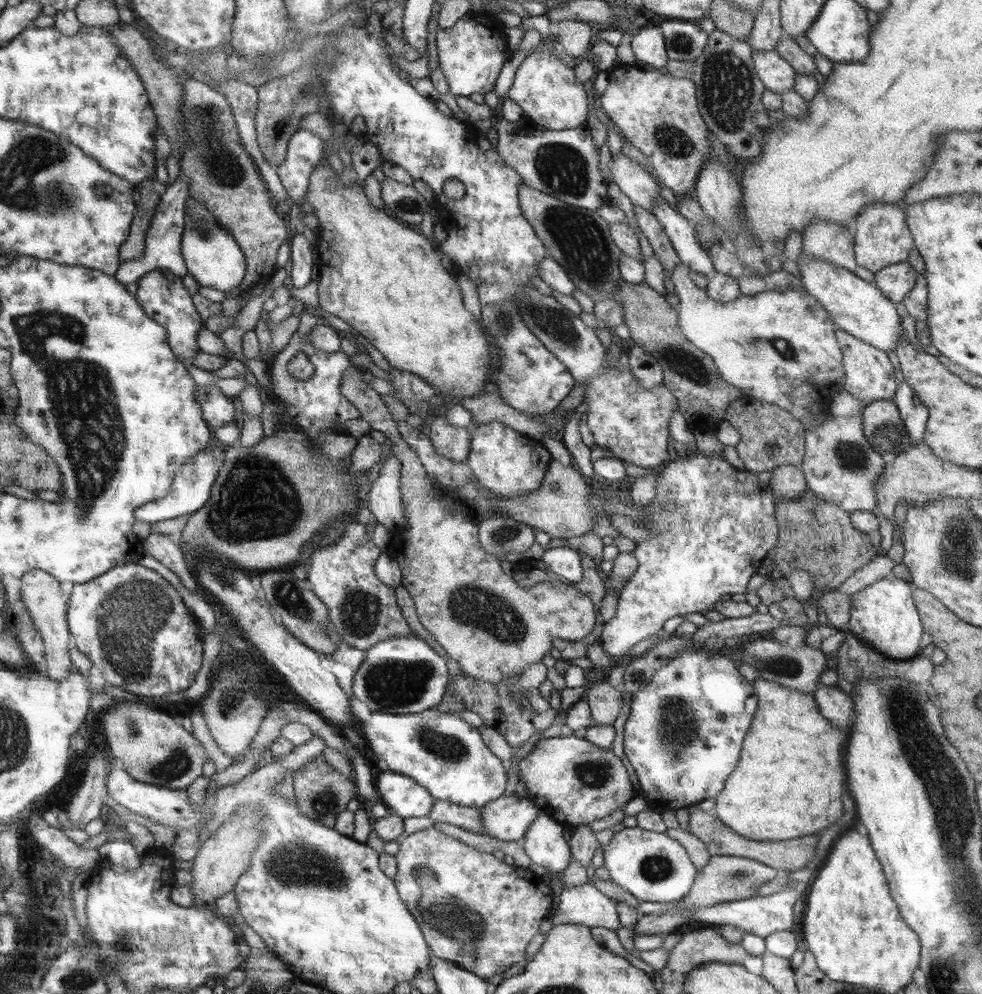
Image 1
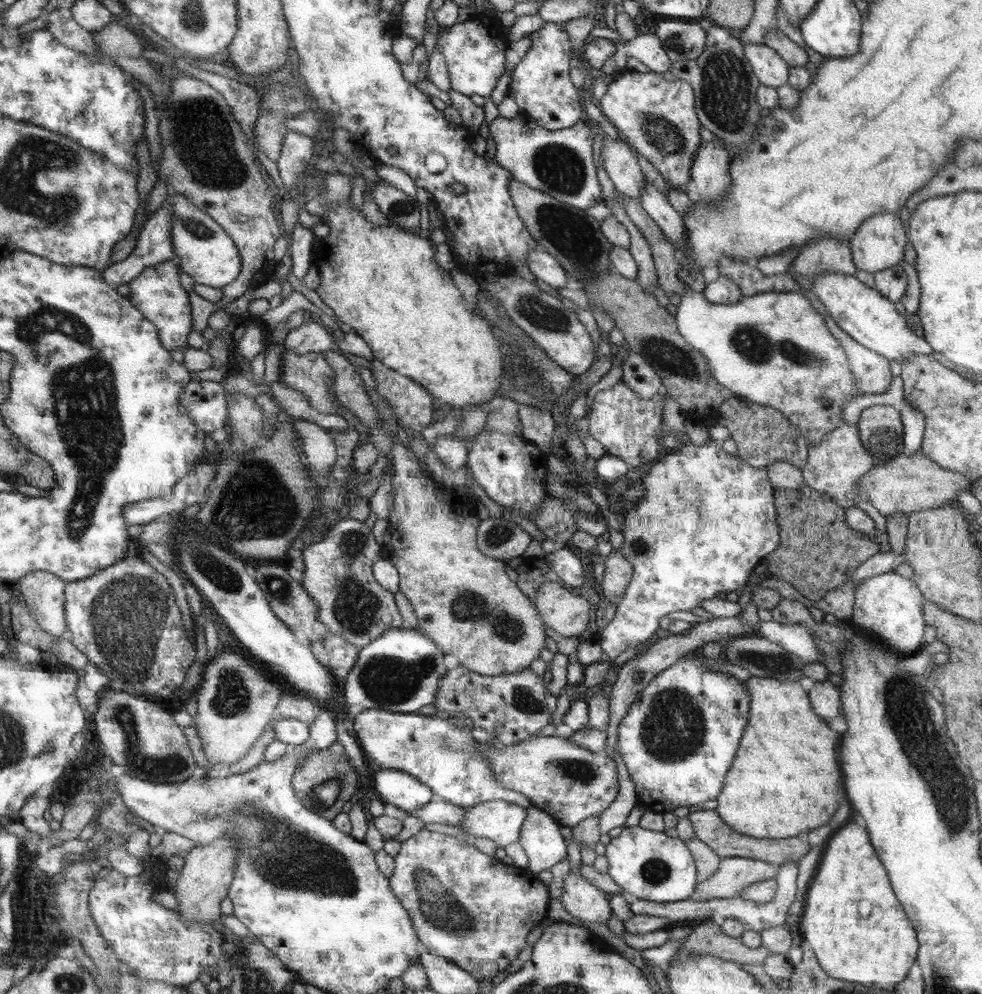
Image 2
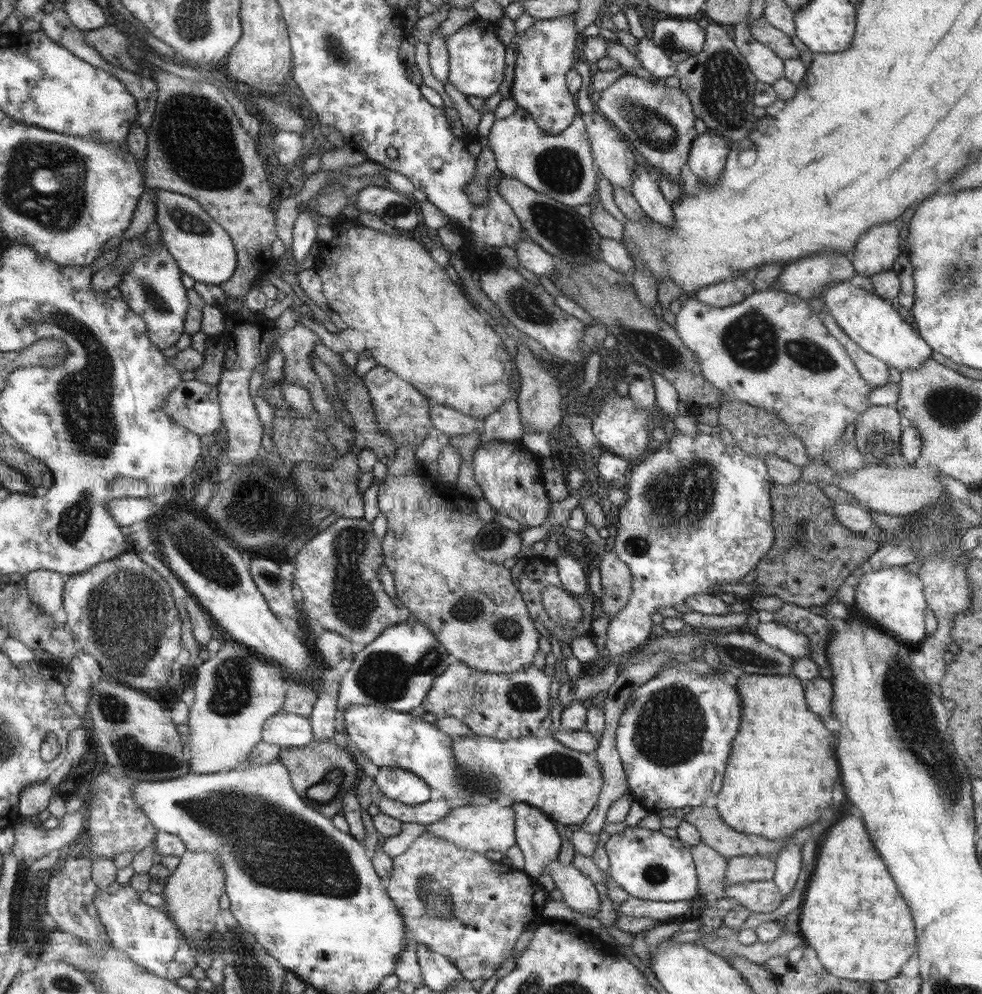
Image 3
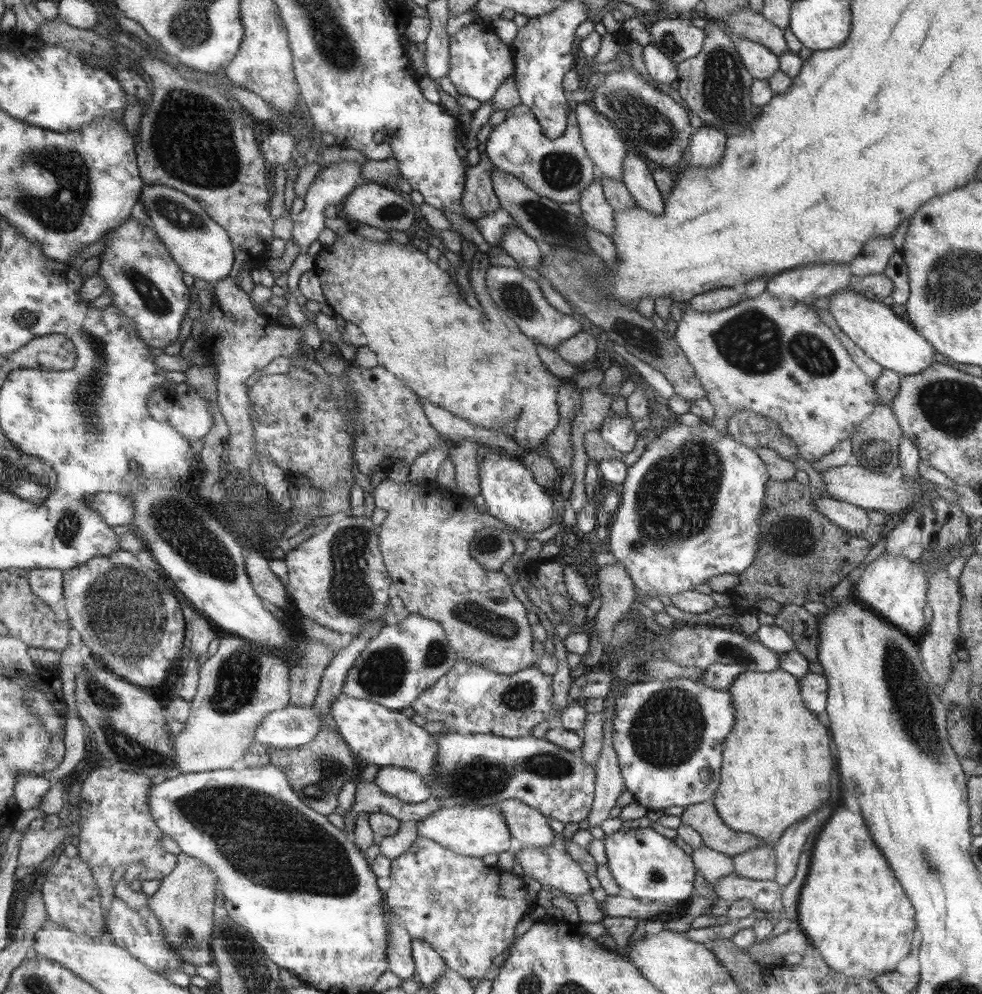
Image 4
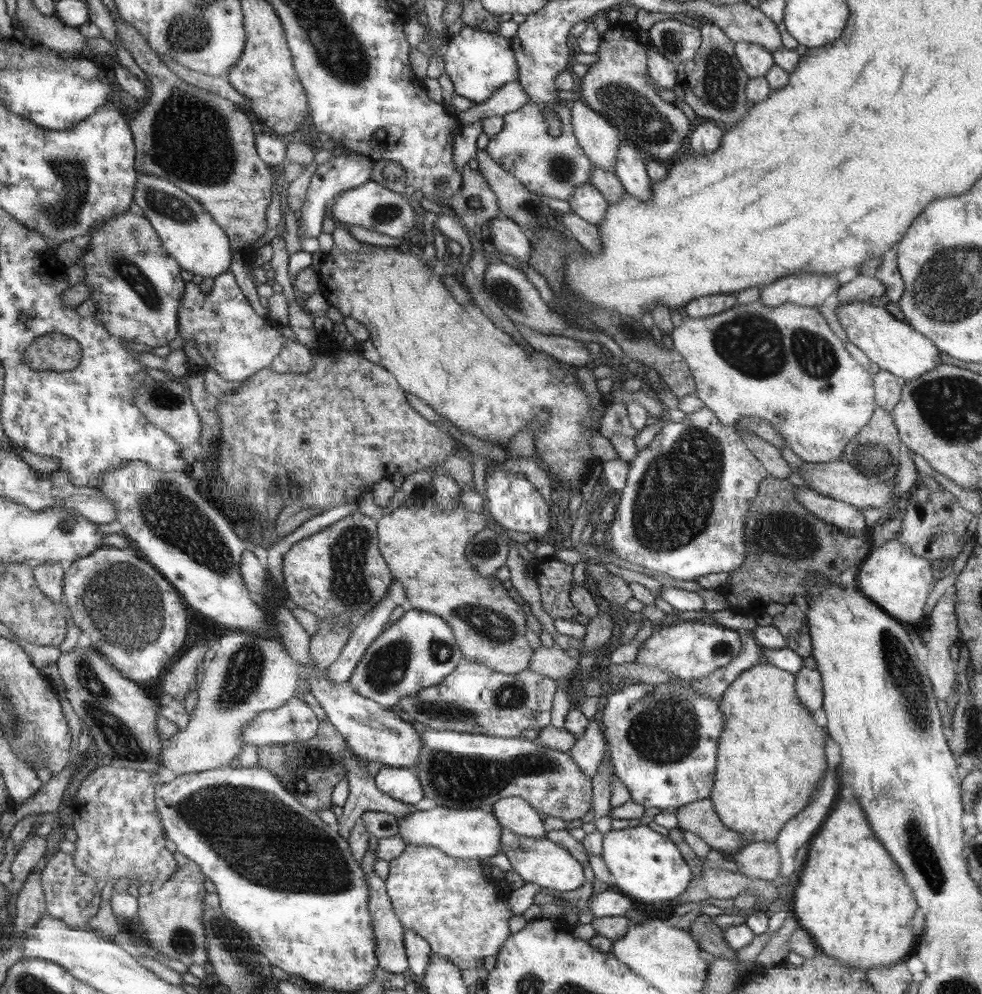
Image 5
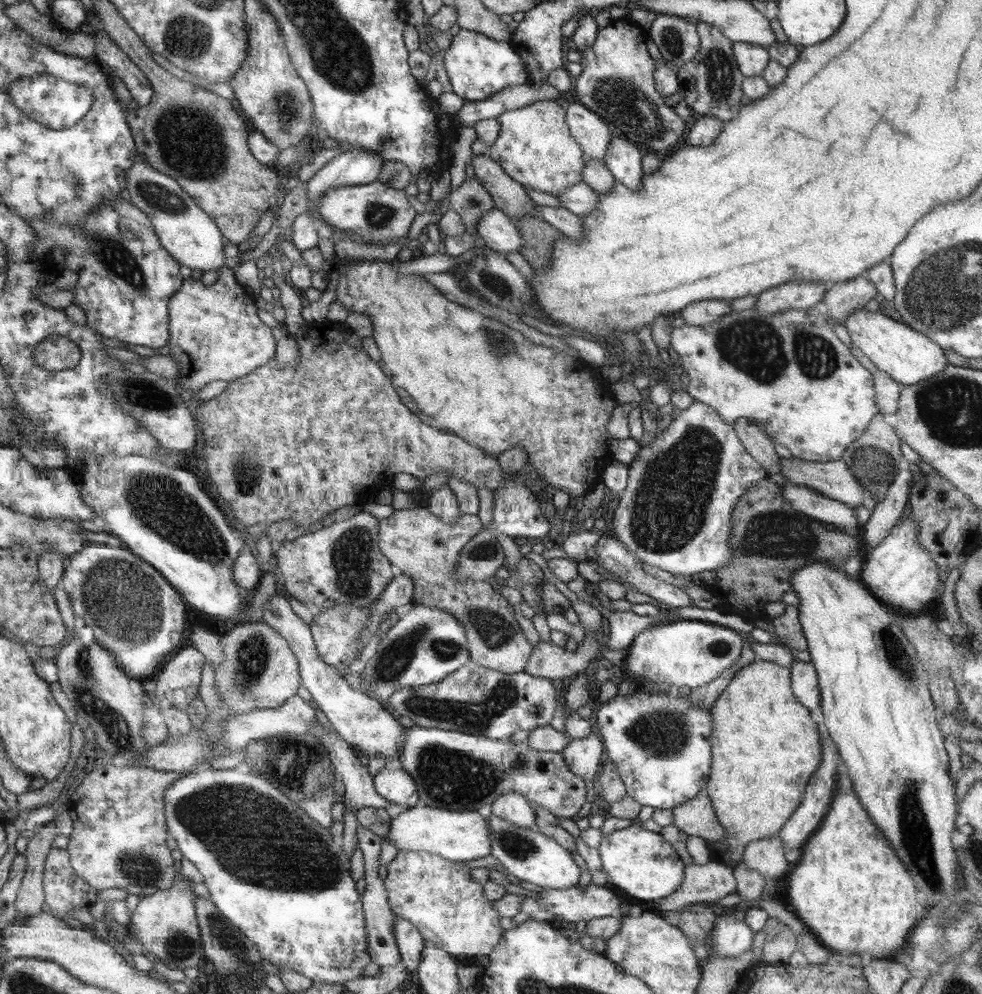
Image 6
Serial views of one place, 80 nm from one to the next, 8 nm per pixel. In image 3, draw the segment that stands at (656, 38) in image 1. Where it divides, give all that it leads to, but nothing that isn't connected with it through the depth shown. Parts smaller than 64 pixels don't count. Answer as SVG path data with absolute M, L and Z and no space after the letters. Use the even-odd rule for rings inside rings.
M644 37L638 41L637 58L642 62L642 67L646 69L652 76L664 80L668 77L675 76L677 63L673 62L665 50L654 44L652 39Z

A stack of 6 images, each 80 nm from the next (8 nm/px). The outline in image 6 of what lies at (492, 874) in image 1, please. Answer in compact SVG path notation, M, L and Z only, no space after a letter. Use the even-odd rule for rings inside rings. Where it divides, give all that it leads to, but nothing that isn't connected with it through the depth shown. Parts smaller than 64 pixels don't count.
M398 851L396 858L387 864L383 883L395 914L409 920L425 940L437 944L457 962L477 964L472 960L492 953L503 937L498 912L482 896L482 884L470 880L470 868L462 861L454 862L429 852Z

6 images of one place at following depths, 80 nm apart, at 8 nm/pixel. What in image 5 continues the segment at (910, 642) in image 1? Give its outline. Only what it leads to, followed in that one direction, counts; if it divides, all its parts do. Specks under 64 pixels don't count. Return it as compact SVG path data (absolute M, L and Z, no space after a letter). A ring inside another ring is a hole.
M891 539L878 548L873 546L870 554L858 567L856 588L862 591L866 598L870 598L876 606L880 606L888 616L901 622L907 630L926 624L924 606L926 606L928 594L934 589L937 582L932 573L932 564L928 560L912 554L912 550L908 546L904 546L900 539Z

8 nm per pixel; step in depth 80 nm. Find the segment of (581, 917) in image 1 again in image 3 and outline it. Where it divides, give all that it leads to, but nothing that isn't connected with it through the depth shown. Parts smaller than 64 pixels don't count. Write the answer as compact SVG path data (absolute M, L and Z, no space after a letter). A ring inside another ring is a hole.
M556 857L544 866L541 874L548 874L552 878L572 910L590 917L599 911L600 894L594 887L595 882L582 874L573 863L564 864Z

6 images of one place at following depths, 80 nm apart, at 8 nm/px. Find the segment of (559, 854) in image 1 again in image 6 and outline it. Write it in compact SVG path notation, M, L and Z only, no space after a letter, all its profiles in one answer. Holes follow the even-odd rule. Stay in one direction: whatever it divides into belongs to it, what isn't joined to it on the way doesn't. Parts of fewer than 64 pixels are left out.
M516 791L501 794L491 805L492 814L500 820L508 820L510 824L522 828L532 825L536 828L535 806L523 794Z

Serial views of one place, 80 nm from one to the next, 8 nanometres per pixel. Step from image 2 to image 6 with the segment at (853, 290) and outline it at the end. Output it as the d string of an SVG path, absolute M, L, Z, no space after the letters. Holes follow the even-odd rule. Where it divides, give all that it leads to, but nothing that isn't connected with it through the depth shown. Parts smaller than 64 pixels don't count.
M861 308L851 312L844 322L852 338L852 344L858 347L880 371L888 373L896 382L904 386L918 384L942 372L949 365L945 350L930 341L902 321L896 321L879 311L866 311Z

